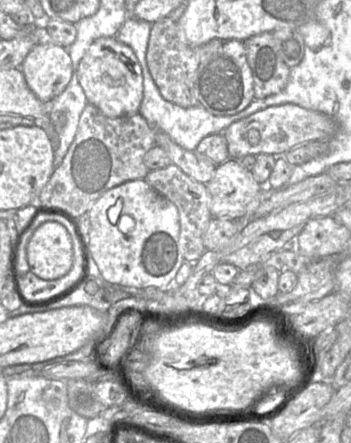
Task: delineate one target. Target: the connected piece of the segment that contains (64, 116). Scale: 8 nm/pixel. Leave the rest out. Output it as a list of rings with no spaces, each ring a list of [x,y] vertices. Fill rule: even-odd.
[[[73,71],[67,88],[47,105],[47,114],[59,136],[59,145],[54,151],[54,167],[58,167],[73,143],[80,116],[88,101]]]

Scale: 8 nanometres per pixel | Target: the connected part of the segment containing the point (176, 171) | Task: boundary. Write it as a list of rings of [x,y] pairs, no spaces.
[[[172,163],[162,169],[150,170],[145,180],[155,191],[177,207],[181,252],[186,262],[195,263],[205,251],[203,234],[213,218],[209,210],[209,194],[206,185],[193,180]]]

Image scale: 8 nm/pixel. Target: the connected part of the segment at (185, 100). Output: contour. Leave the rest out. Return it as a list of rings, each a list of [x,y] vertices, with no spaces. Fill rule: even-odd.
[[[169,17],[152,24],[146,61],[162,97],[183,108],[198,106],[198,101],[194,96],[196,72],[200,64],[217,52],[223,44],[223,40],[213,39],[202,46],[192,47],[186,43],[181,27]]]

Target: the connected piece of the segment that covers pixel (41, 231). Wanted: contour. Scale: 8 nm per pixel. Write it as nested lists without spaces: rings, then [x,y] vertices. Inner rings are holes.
[[[54,221],[40,225],[27,245],[30,271],[42,280],[65,276],[73,265],[73,244],[67,229]]]

